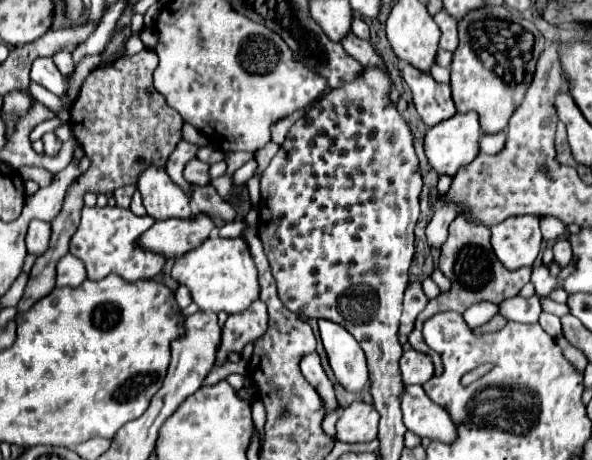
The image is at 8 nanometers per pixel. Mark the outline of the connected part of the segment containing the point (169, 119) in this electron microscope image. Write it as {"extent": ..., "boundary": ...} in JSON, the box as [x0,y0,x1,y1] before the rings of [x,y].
{"extent":[17,48,183,314],"boundary":[[[149,48],[141,50],[135,56],[129,58],[117,58],[113,64],[109,66],[97,66],[83,82],[81,92],[77,96],[77,100],[71,104],[71,130],[73,136],[77,140],[77,144],[85,150],[85,156],[91,160],[91,166],[87,172],[83,172],[81,176],[77,176],[73,180],[73,184],[67,188],[67,194],[63,198],[63,208],[61,212],[51,220],[51,242],[49,242],[49,250],[35,260],[33,270],[29,274],[29,282],[25,286],[23,298],[17,304],[17,314],[27,312],[37,300],[41,300],[43,296],[47,296],[53,288],[55,288],[55,266],[59,262],[61,256],[65,256],[69,252],[69,240],[75,234],[77,226],[79,226],[79,218],[81,218],[81,210],[83,210],[83,196],[87,192],[95,192],[95,194],[109,194],[115,192],[117,188],[123,186],[135,186],[137,178],[141,176],[141,172],[149,166],[157,166],[157,168],[165,168],[171,152],[177,148],[177,144],[181,142],[181,130],[183,130],[183,118],[171,110],[165,104],[165,98],[153,88],[153,80],[151,74],[157,68],[157,54]]]}

